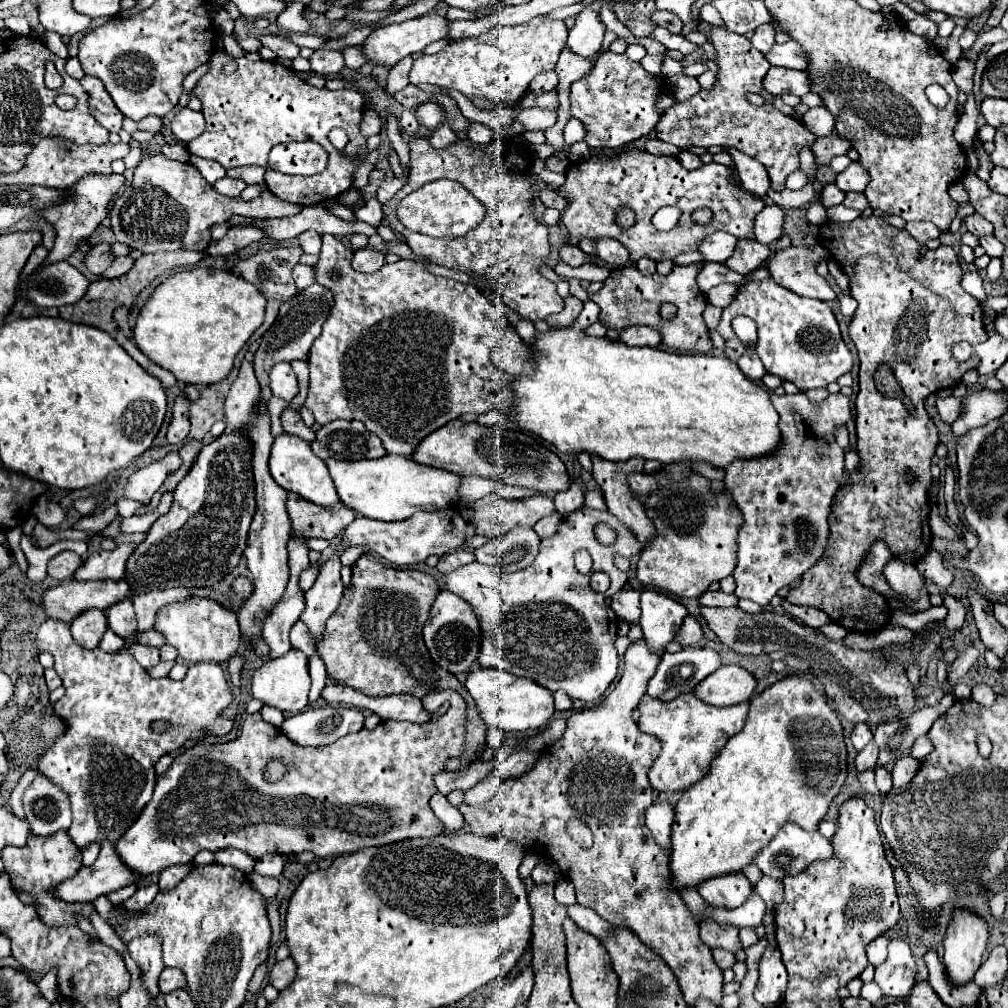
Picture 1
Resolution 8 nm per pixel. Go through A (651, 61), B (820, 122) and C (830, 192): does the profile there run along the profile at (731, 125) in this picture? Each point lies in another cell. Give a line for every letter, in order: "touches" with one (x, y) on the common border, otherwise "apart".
A: apart
B: touches (808, 129)
C: apart

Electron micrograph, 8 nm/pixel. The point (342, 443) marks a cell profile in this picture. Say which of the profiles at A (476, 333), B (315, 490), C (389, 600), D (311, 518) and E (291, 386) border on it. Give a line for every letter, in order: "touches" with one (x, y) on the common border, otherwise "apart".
A: touches (365, 428)
B: touches (316, 454)
C: apart
D: apart
E: apart

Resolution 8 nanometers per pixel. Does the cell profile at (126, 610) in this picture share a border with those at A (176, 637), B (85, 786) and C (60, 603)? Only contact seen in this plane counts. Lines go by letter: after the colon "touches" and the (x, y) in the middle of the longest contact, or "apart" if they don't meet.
A: apart
B: touches (135, 618)
C: touches (118, 602)

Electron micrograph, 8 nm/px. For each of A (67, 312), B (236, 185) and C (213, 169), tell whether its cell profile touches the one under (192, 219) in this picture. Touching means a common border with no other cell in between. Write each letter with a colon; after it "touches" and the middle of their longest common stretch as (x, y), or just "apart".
A: touches (175, 250)
B: touches (224, 194)
C: touches (200, 173)

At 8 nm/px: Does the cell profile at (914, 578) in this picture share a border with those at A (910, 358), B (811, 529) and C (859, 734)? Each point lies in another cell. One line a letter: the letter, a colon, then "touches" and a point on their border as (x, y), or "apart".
A: touches (904, 562)
B: apart
C: apart

